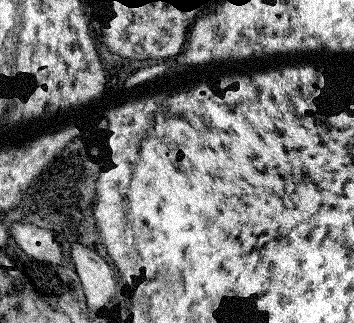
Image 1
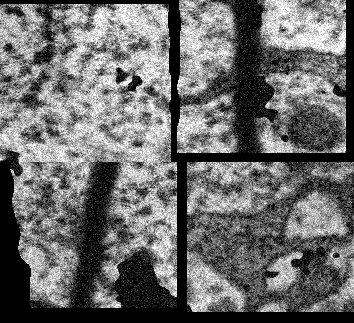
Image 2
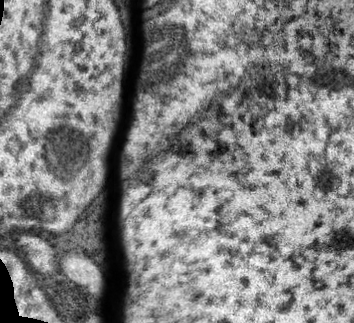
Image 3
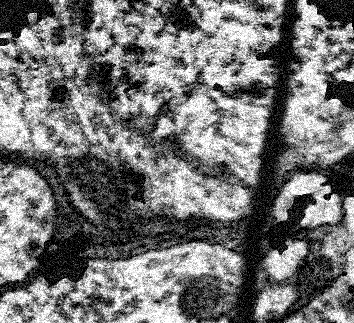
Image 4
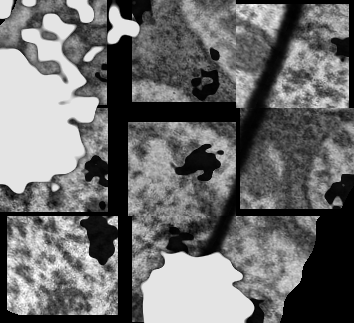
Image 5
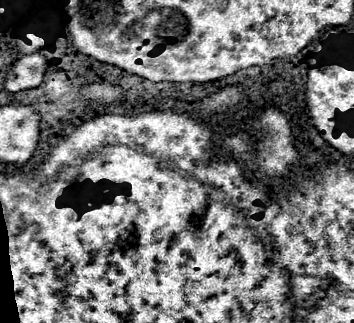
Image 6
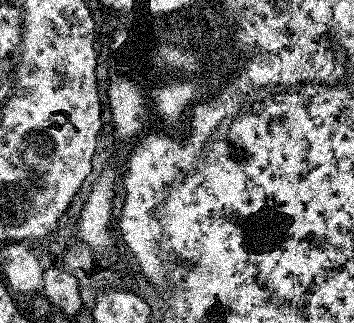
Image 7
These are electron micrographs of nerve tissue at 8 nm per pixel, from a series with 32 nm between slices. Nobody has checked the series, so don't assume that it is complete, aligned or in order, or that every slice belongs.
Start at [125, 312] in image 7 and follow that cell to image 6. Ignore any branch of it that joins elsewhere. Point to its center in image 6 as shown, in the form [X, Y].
[10, 132]

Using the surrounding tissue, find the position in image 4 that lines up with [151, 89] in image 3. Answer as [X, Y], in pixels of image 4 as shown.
[126, 183]

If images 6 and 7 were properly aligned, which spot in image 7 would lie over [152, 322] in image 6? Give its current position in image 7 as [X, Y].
[322, 216]

